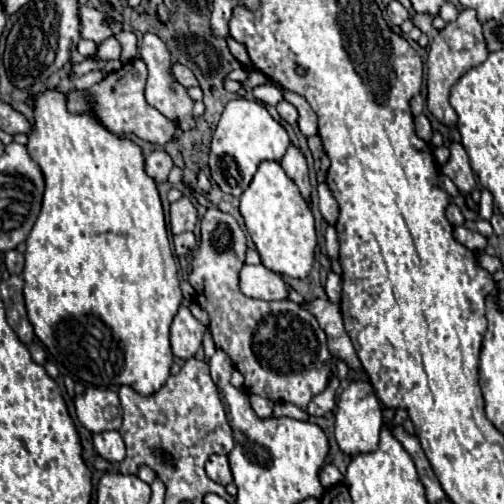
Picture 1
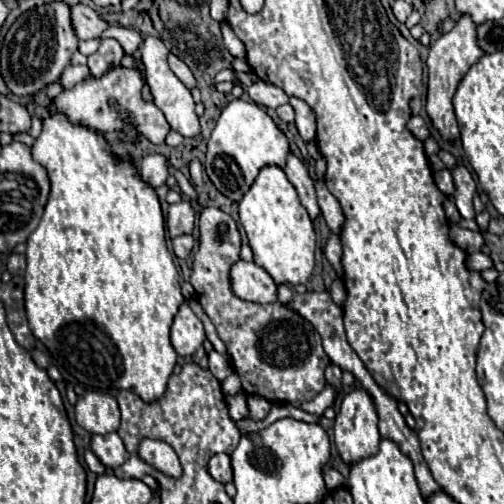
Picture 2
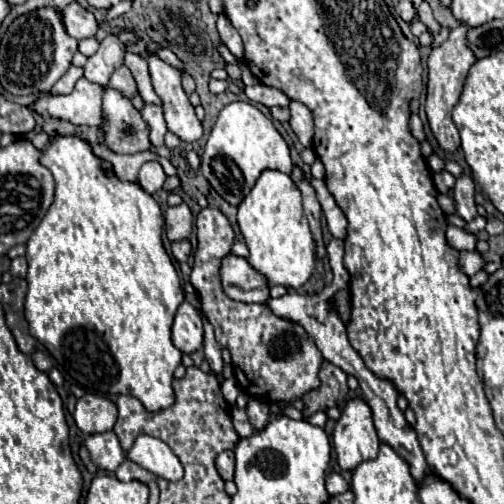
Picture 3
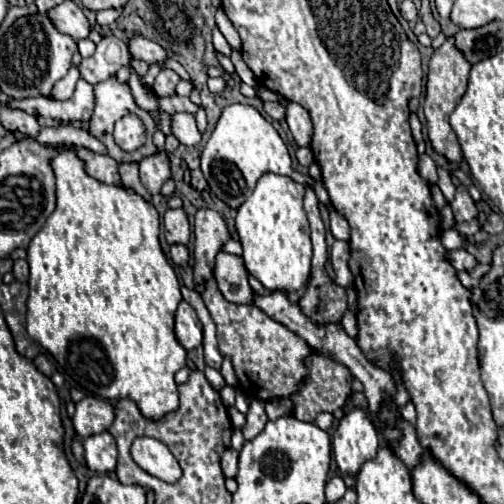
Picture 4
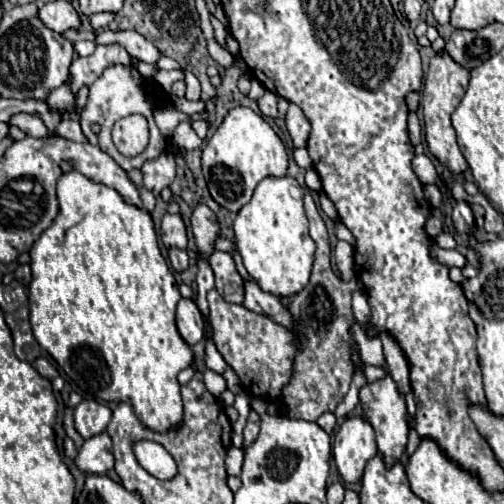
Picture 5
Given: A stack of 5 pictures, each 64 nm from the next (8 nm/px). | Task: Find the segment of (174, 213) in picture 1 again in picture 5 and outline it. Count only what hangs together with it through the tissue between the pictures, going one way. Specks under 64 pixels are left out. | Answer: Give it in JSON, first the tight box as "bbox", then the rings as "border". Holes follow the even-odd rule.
{"bbox":[162,214,188,248],"border":[[[164,214],[162,218],[162,242],[166,248],[186,248],[188,234],[180,214]]]}

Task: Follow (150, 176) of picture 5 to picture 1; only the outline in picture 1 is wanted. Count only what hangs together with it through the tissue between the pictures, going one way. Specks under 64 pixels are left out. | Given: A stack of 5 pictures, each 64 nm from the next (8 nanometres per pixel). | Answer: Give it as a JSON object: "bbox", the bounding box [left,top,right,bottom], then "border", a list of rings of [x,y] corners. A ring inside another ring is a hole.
{"bbox":[146,150,174,184],"border":[[[154,150],[152,154],[146,156],[146,172],[152,176],[158,184],[168,180],[168,172],[174,166],[172,158],[164,150]]]}

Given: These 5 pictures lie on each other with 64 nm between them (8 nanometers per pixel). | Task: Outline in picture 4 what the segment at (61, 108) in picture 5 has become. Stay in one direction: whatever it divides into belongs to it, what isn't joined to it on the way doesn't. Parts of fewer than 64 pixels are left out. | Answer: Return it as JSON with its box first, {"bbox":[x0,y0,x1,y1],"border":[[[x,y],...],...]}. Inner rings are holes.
{"bbox":[50,66,80,100],"border":[[[72,66],[72,68],[68,70],[68,74],[54,84],[50,96],[56,98],[56,100],[66,100],[66,98],[70,98],[72,92],[74,92],[74,86],[76,86],[76,82],[78,82],[78,78],[80,78],[80,72],[78,72],[76,66]]]}

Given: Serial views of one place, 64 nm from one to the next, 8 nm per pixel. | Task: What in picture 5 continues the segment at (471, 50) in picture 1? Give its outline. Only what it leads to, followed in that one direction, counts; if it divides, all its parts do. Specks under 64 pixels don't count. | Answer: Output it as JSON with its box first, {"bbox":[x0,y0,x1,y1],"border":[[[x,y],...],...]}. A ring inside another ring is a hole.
{"bbox":[422,52,470,174],"border":[[[438,52],[432,60],[430,60],[430,70],[426,74],[426,82],[424,82],[424,100],[422,100],[422,110],[424,110],[424,124],[426,124],[426,142],[430,152],[444,164],[448,166],[452,172],[460,174],[466,170],[466,160],[458,148],[456,142],[456,132],[450,124],[450,114],[456,110],[456,106],[460,104],[466,88],[468,88],[468,78],[470,72],[462,66],[456,64],[456,60],[452,60],[448,56],[448,52]]]}

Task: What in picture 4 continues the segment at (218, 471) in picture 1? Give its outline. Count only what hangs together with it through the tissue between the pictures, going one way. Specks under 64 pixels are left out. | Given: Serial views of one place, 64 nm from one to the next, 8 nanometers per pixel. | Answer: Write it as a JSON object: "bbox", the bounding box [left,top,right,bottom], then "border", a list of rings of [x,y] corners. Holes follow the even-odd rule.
{"bbox":[222,448,238,478],"border":[[[228,448],[222,456],[222,472],[226,478],[234,478],[238,472],[238,452],[234,448]]]}

